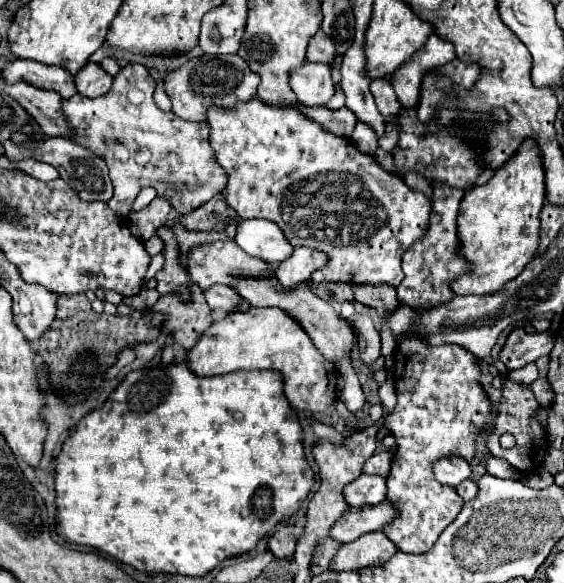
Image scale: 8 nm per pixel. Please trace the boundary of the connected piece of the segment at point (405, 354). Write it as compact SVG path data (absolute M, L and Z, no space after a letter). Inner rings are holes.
M406 337L398 343L394 357L398 403L384 417L384 427L394 435L398 449L392 459L392 471L386 477L388 503L366 509L346 509L332 525L330 537L344 545L364 533L382 529L400 551L426 553L436 543L436 537L458 517L464 505L454 487L434 479L432 465L440 457L452 453L464 459L474 457L474 439L478 431L486 427L492 405L480 385L476 357L458 345L428 347L420 337ZM390 503L396 507L396 517Z

